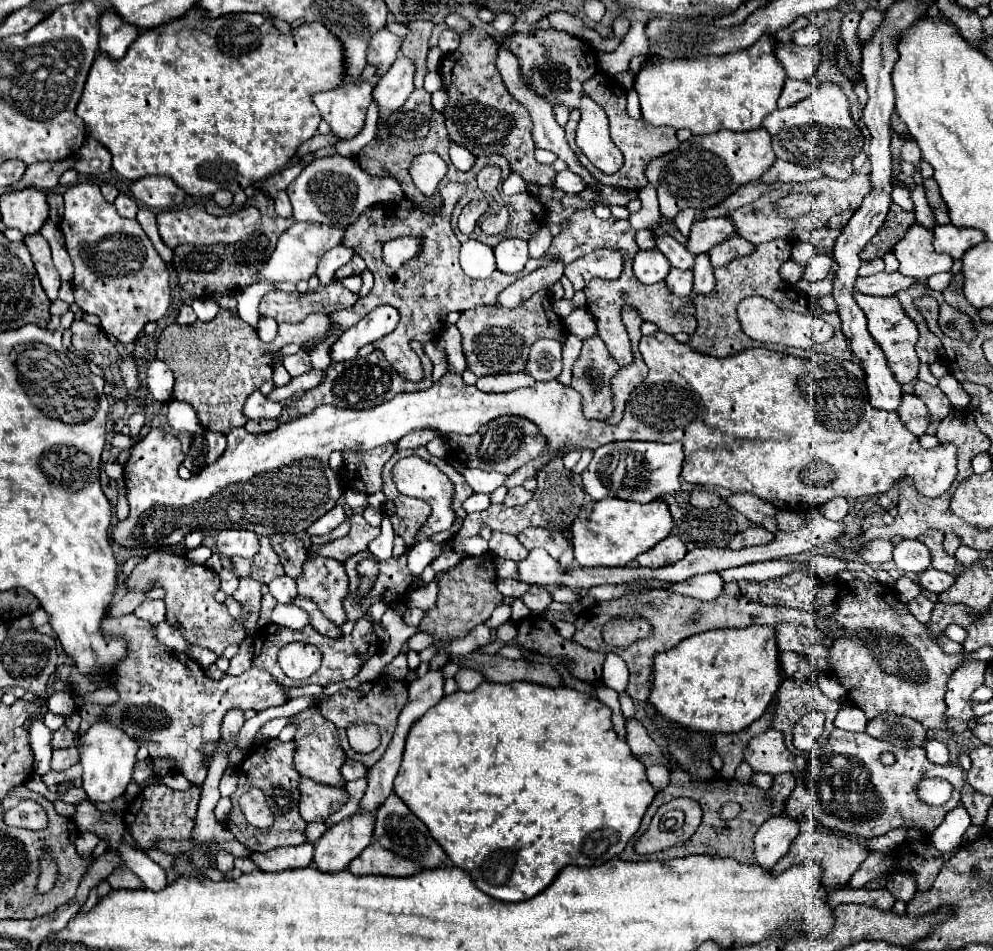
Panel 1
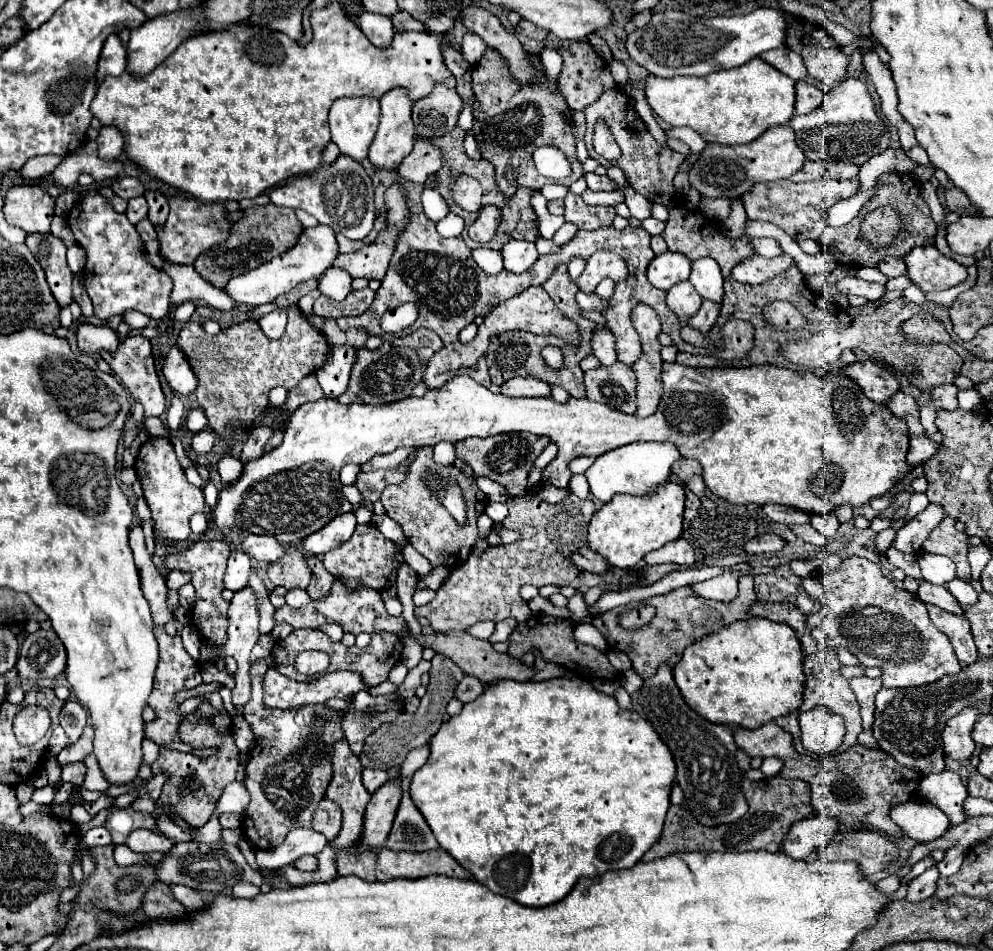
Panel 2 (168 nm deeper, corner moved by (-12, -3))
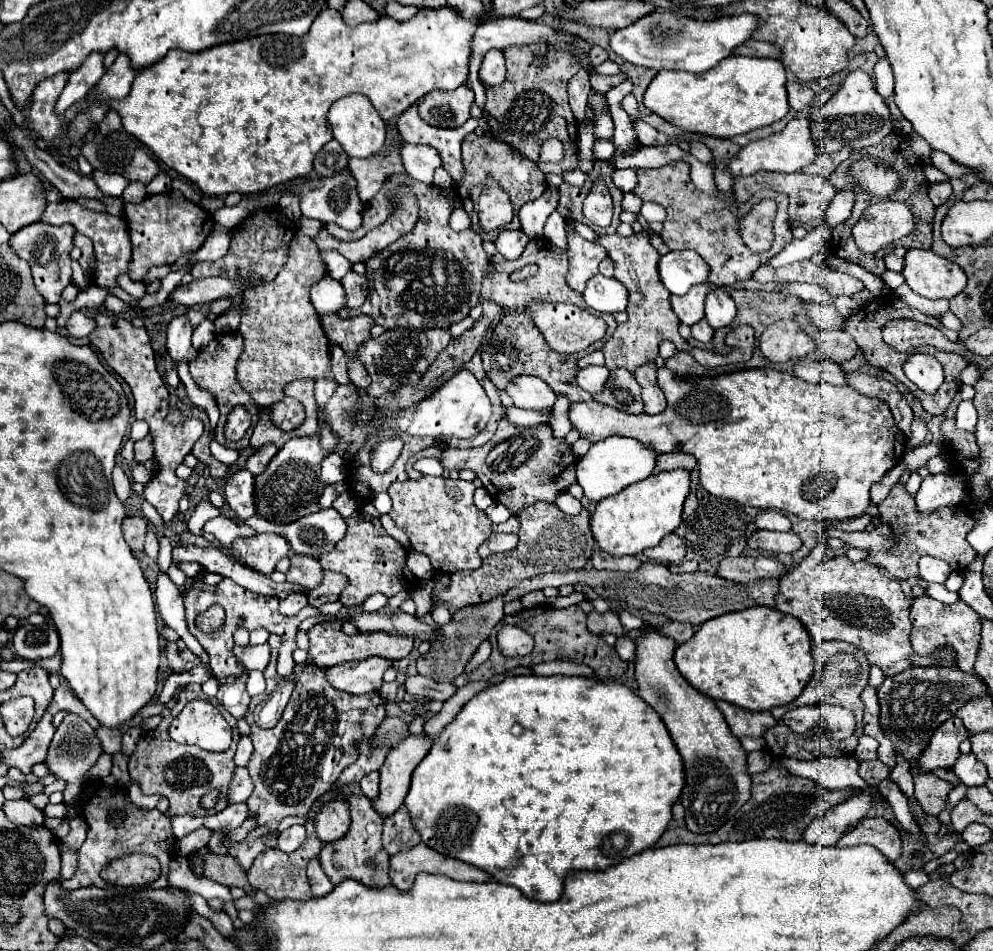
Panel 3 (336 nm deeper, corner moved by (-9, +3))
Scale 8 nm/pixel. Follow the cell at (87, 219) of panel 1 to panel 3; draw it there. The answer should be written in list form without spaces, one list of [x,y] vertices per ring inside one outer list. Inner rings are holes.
[[[60,200],[54,204],[48,204],[42,218],[42,222],[52,224],[52,226],[62,226],[62,224],[72,224],[76,226],[76,230],[84,236],[88,236],[94,242],[94,254],[96,254],[96,274],[94,274],[94,284],[102,286],[102,288],[112,288],[116,286],[116,276],[122,272],[128,272],[128,262],[130,262],[130,242],[128,242],[128,230],[126,224],[120,216],[112,216],[112,214],[100,214],[100,212],[92,212],[84,206],[80,206],[74,200]]]

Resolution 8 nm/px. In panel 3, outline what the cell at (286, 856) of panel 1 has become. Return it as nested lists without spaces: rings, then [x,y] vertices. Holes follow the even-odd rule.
[[[314,858],[312,864],[308,864],[308,880],[310,880],[310,886],[312,886],[312,894],[314,898],[322,898],[326,894],[332,892],[332,882],[328,882],[328,876],[324,874],[324,870],[320,868],[318,860]]]

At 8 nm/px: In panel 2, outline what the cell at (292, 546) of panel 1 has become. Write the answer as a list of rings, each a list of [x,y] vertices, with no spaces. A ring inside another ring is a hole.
[[[307,556],[305,560],[307,560],[307,566],[311,568],[311,582],[309,582],[309,586],[307,586],[307,592],[309,592],[309,596],[311,596],[313,600],[319,600],[319,598],[323,598],[323,596],[329,592],[329,588],[331,588],[331,578],[333,578],[333,576],[323,568],[323,564],[321,564],[319,558]]]

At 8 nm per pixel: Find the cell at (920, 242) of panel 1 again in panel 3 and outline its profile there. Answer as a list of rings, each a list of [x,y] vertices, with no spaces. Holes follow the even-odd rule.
[[[908,250],[902,274],[916,294],[930,300],[950,300],[966,286],[966,274],[952,260],[932,254],[932,250]]]

